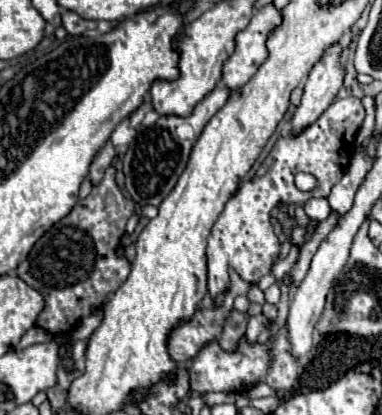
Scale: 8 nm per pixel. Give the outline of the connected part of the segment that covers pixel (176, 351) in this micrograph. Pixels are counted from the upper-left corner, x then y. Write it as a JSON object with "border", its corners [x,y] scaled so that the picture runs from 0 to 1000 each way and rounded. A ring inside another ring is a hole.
{"border":[[[628,665],[618,670],[618,684],[607,680],[602,708],[592,708],[592,723],[581,742],[555,742],[555,747],[513,747],[508,761],[487,776],[471,776],[440,810],[440,853],[455,872],[492,872],[518,853],[539,824],[555,824],[576,810],[592,757],[607,747],[607,728],[618,713],[634,704],[654,699],[654,680],[634,675]]]}

